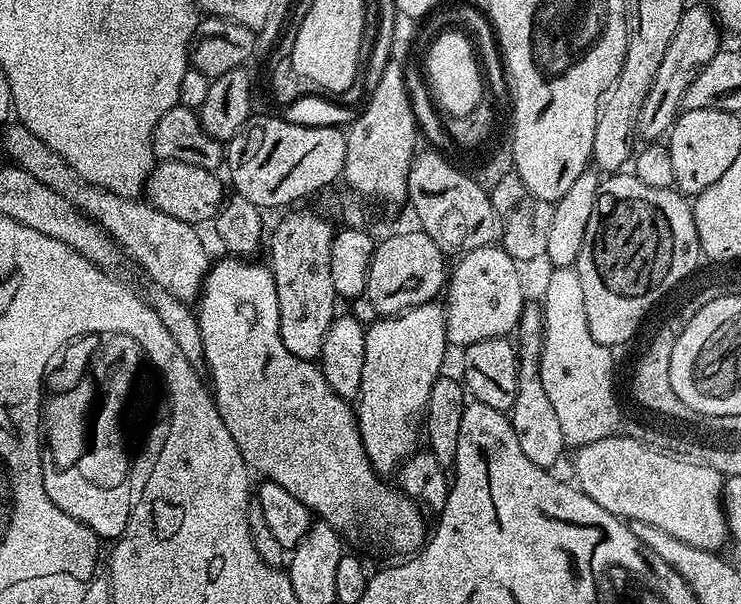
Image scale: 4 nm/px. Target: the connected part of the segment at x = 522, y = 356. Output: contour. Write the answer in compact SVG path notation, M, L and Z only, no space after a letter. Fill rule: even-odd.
M525 303L520 323L518 325L518 337L514 347L516 359L520 366L518 374L518 394L514 398L514 406L510 413L510 419L514 426L514 434L518 434L518 446L522 446L522 454L534 462L539 468L555 469L560 455L566 451L562 425L558 423L558 417L554 411L554 405L546 395L546 389L542 386L540 377L540 355L544 345L544 310L539 303Z

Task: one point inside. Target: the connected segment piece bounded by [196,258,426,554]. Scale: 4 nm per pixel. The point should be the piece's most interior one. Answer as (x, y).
(287, 423)

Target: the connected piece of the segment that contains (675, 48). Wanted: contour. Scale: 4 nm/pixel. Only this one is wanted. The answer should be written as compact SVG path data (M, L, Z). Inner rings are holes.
M700 4L694 5L693 8L692 5L685 7L682 18L678 22L678 30L674 30L674 38L670 38L670 46L666 46L662 66L658 66L658 74L654 74L650 94L646 94L646 102L642 102L636 131L641 137L645 136L643 138L645 141L659 141L676 123L690 82L694 82L694 78L702 74L702 66L706 66L706 62L710 62L714 54L722 51L720 32L722 33L721 25L711 7L703 8Z

